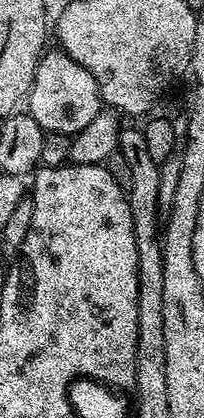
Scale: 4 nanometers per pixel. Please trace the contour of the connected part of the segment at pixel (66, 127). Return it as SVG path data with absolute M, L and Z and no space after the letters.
M53 47L42 53L41 61L33 76L33 86L29 88L27 111L46 133L74 134L83 131L95 115L103 112L101 92L87 67L79 67L71 55Z

